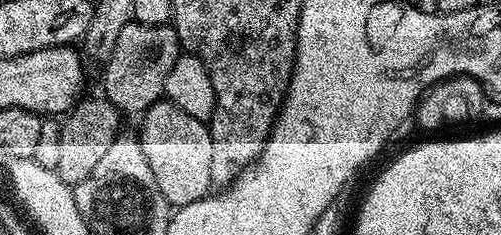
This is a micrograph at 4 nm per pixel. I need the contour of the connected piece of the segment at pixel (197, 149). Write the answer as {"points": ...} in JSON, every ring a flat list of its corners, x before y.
{"points":[[166,99,156,100,142,114,143,126,137,130,141,151,149,159,153,170,153,179,161,187,161,195,172,207,197,203,202,197,212,192,211,176,213,175,213,139,208,122,198,121,193,115,185,115]]}

